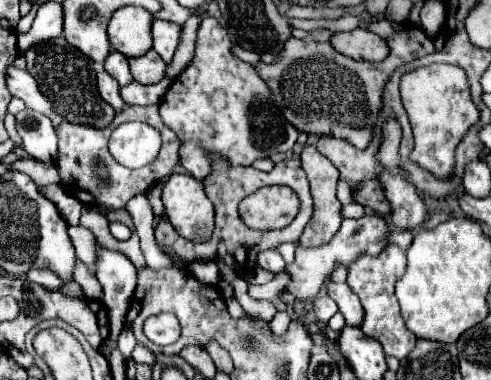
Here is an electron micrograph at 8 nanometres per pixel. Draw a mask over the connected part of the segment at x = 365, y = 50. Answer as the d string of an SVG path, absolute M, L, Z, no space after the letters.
M359 27L353 31L347 31L347 33L335 33L333 47L339 53L345 53L347 57L353 57L357 61L377 63L377 61L383 61L385 57L389 57L387 41L375 33L359 29Z

